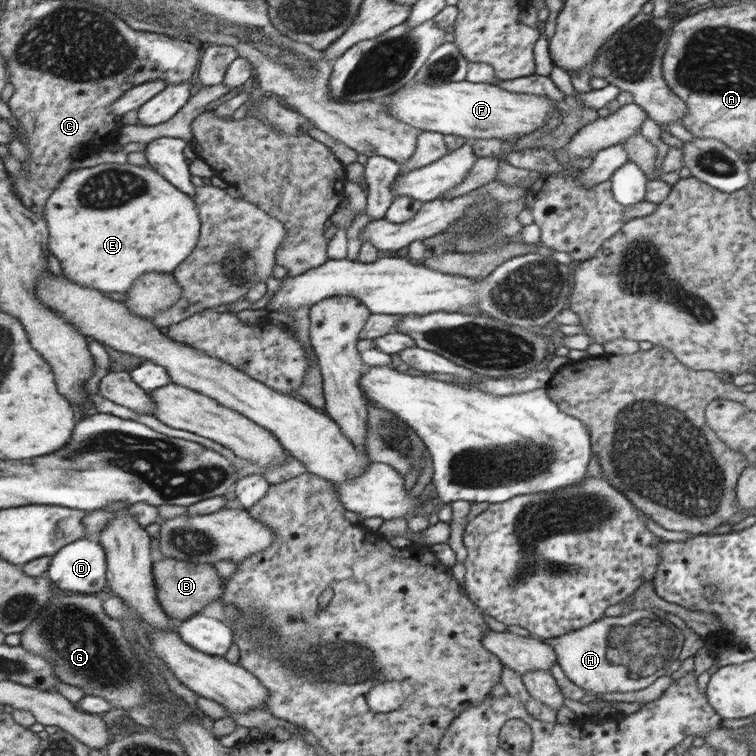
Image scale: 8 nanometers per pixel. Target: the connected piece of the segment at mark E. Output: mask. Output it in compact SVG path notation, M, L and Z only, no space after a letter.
M126 162L124 164L101 163L93 167L71 171L50 196L45 216L47 216L45 219L49 220L49 230L51 230L51 240L53 240L53 254L61 260L65 276L71 278L73 282L81 284L81 286L97 288L97 290L103 290L103 292L127 292L127 290L131 290L131 282L135 282L145 272L173 272L181 262L185 262L192 255L201 238L200 209L197 208L193 197L177 188L176 185L171 184L169 180L155 169L152 169L151 166L138 166Z

